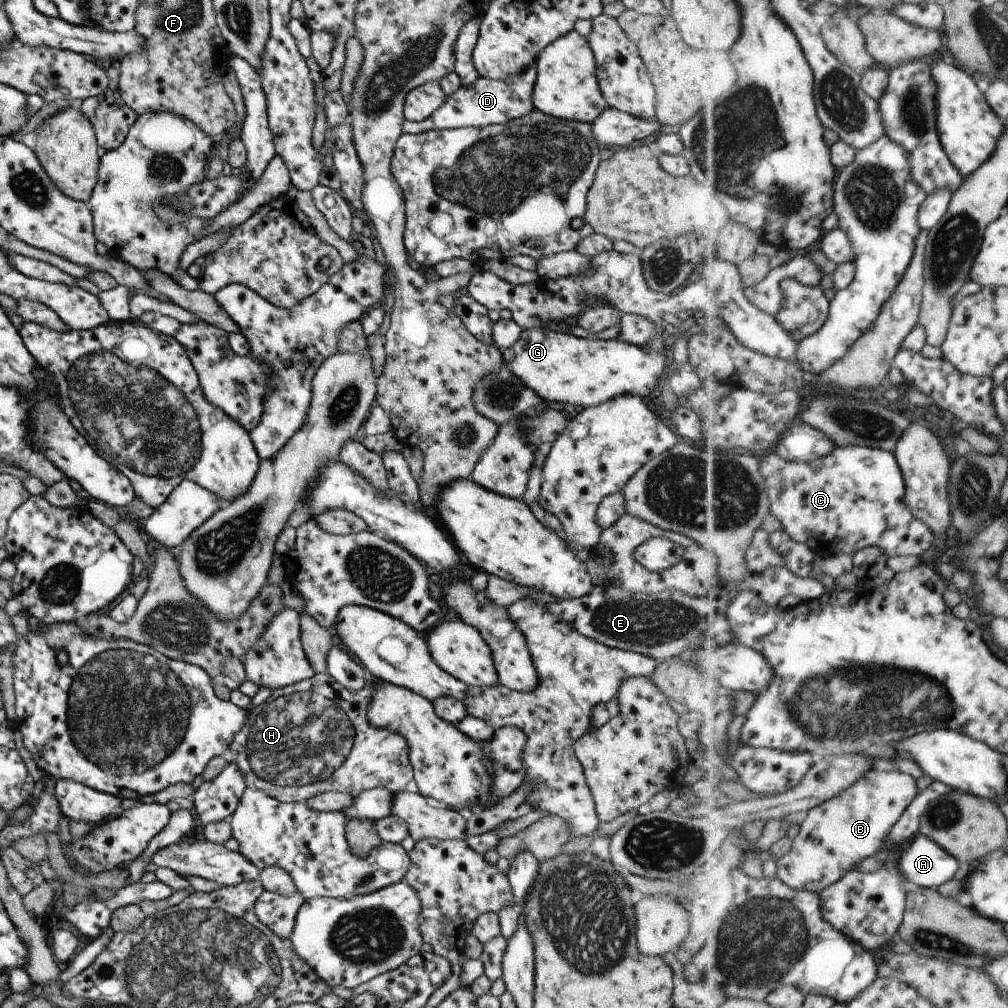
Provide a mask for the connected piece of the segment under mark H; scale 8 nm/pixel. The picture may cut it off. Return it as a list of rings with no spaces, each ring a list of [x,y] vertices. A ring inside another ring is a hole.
[[[325,672],[314,673],[311,678],[297,684],[273,689],[259,706],[247,707],[244,726],[239,733],[233,735],[231,747],[223,757],[227,762],[234,763],[246,786],[251,785],[265,796],[282,803],[305,802],[309,797],[325,791],[337,791],[352,797],[362,790],[377,787],[393,794],[402,791],[412,779],[407,743],[399,733],[389,728],[375,729],[366,719],[372,684],[376,682],[375,678],[370,678],[369,681],[365,679],[364,687],[359,692],[352,693]]]

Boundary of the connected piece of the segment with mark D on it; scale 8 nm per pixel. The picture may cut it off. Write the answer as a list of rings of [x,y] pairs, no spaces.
[[[529,65],[517,76],[504,81],[479,77],[471,86],[459,87],[457,91],[446,96],[442,105],[425,120],[404,120],[401,125],[403,133],[421,134],[430,130],[456,129],[459,127],[481,128],[489,125],[505,124],[508,120],[527,114],[532,106],[532,90],[536,79],[536,70]]]

